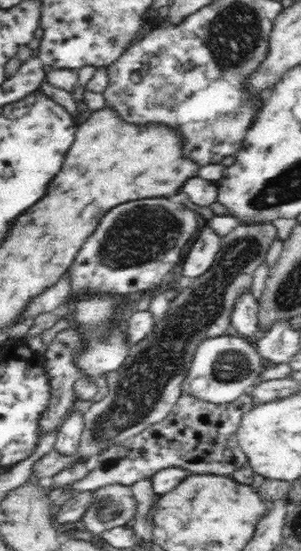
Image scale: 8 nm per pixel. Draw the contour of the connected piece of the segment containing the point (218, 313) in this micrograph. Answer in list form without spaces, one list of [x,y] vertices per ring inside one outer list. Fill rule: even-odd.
[[[250,223],[236,227],[225,235],[222,239],[222,250],[220,251],[215,267],[208,273],[191,281],[190,287],[183,289],[178,296],[170,297],[170,309],[163,319],[157,318],[156,329],[130,349],[130,359],[123,369],[118,373],[110,375],[106,379],[109,387],[108,394],[92,403],[83,414],[84,427],[81,433],[77,449],[75,452],[64,454],[56,448],[50,450],[44,457],[40,458],[33,466],[33,469],[44,477],[46,481],[51,479],[60,471],[70,469],[76,463],[86,463],[92,459],[93,455],[100,455],[106,449],[120,445],[124,440],[138,435],[153,423],[163,420],[169,411],[174,408],[178,402],[181,393],[181,383],[184,379],[186,370],[191,362],[191,356],[196,351],[197,345],[209,337],[216,337],[224,334],[226,328],[231,325],[232,313],[240,297],[248,295],[252,291],[254,283],[254,273],[258,267],[266,264],[266,256],[269,247],[274,245],[276,239],[275,229],[266,223]]]

